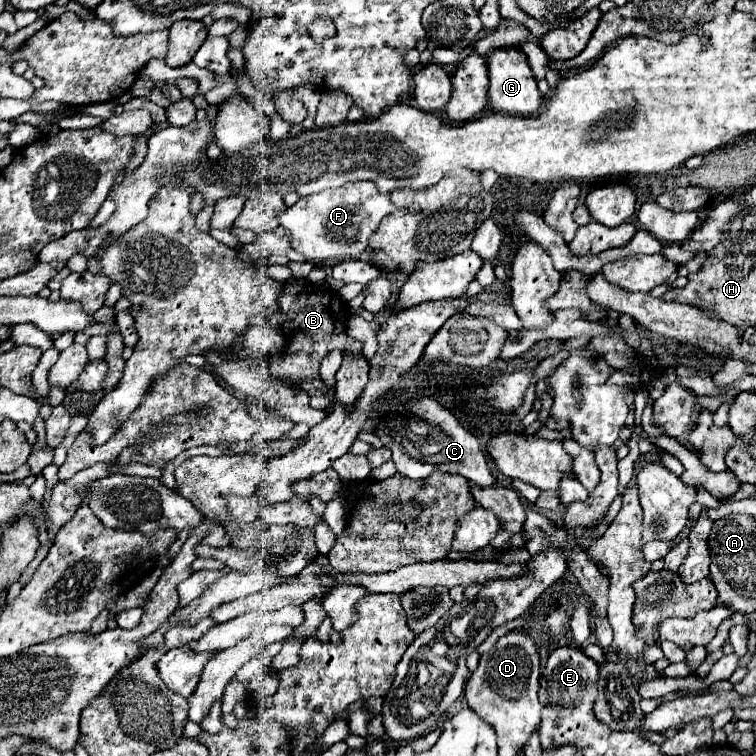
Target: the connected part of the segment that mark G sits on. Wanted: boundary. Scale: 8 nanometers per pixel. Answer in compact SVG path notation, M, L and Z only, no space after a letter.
M517 46L511 48L499 48L489 54L487 58L489 66L489 108L495 112L505 112L511 116L533 116L537 114L543 98L537 90L537 80L531 74L531 68L527 66L527 58L523 58L523 52L517 50Z

